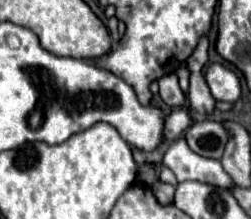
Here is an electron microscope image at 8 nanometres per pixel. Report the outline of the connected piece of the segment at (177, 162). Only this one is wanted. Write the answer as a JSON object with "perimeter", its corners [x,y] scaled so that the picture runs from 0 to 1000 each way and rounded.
{"perimeter":[[[713,626],[681,653],[681,671],[665,680],[665,699],[649,717],[649,753],[697,790],[713,836],[761,817],[761,826],[801,826],[801,836],[857,845],[880,863],[912,863],[936,845],[873,735],[825,726],[825,717],[785,717],[785,699],[769,699],[753,680],[753,662],[729,626]]]}

